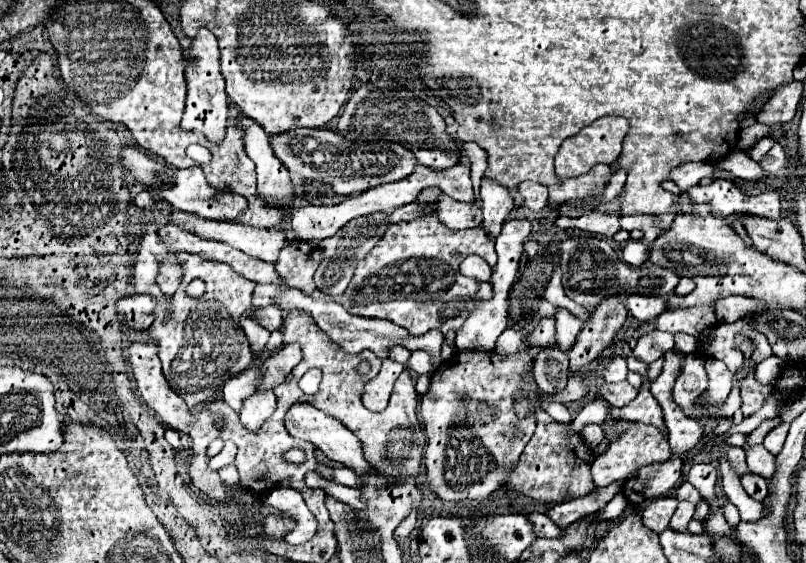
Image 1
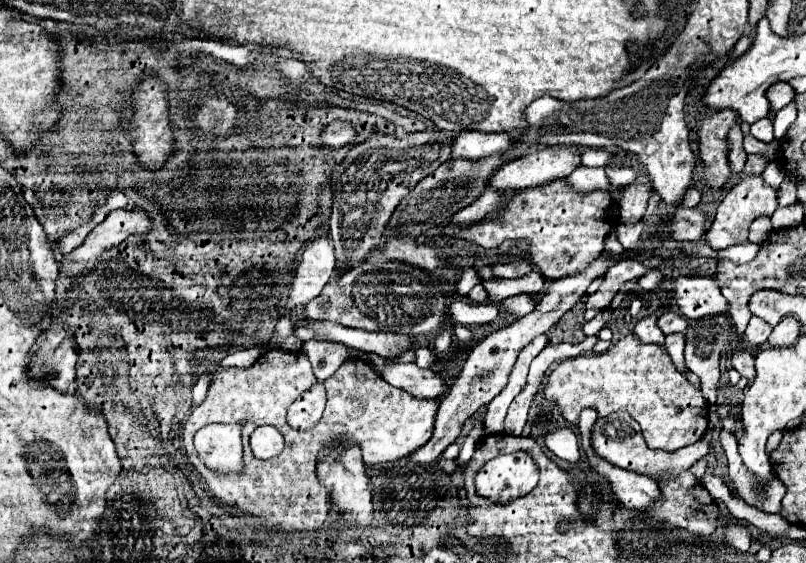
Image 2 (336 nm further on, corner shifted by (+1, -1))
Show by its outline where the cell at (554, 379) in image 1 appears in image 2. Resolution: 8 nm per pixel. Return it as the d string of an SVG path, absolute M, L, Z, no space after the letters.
M617 412L617 414L611 414L611 416L605 416L603 418L603 424L601 420L595 424L593 428L593 448L595 452L609 460L611 464L619 466L619 468L627 468L627 470L633 470L633 472L639 472L639 474L647 474L647 476L657 476L657 474L665 474L665 472L673 472L673 474L679 474L687 468L691 468L699 458L707 456L713 442L711 440L697 440L695 444L691 446L685 446L673 454L669 452L663 452L663 450L649 450L643 436L641 436L641 430L639 430L639 424L627 414L627 412Z

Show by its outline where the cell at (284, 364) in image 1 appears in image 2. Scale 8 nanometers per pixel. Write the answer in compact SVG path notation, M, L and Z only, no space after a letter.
M309 340L303 344L301 352L305 352L313 364L315 376L319 380L329 378L347 358L349 358L349 348L339 342L323 342L323 340Z

